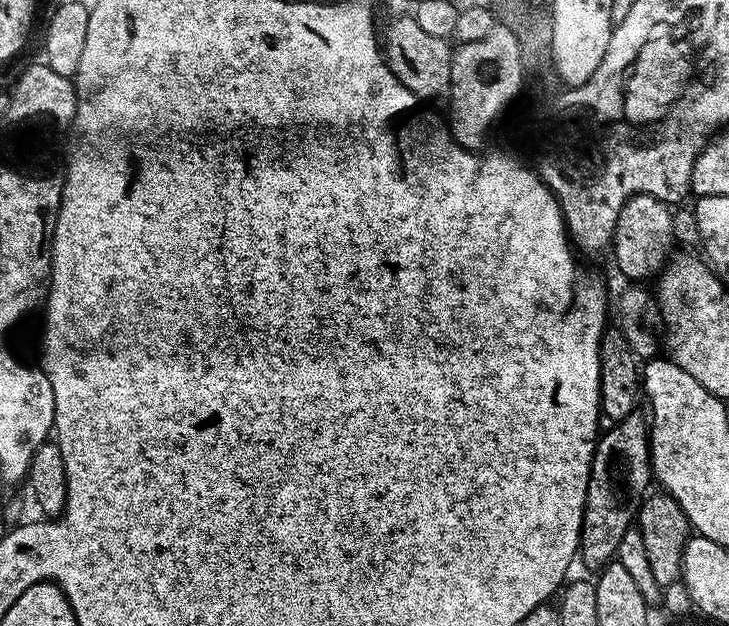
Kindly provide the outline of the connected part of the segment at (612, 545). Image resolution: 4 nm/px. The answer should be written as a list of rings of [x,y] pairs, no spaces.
[[[635,411],[625,420],[613,423],[609,427],[612,429],[596,441],[592,473],[588,479],[588,502],[584,509],[578,545],[579,559],[584,559],[585,566],[594,570],[600,570],[616,560],[618,542],[622,542],[622,534],[633,527],[634,509],[645,495],[644,487],[648,480],[650,484],[653,479],[652,451],[648,449],[649,425],[645,417],[643,420],[640,415],[639,411]]]

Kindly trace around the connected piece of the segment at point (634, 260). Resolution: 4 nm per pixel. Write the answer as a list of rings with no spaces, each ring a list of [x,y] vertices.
[[[632,196],[626,206],[622,206],[611,251],[616,252],[616,264],[622,275],[632,279],[629,281],[644,282],[647,281],[644,280],[647,276],[655,277],[665,271],[674,252],[673,215],[673,209],[669,205],[653,196]]]

